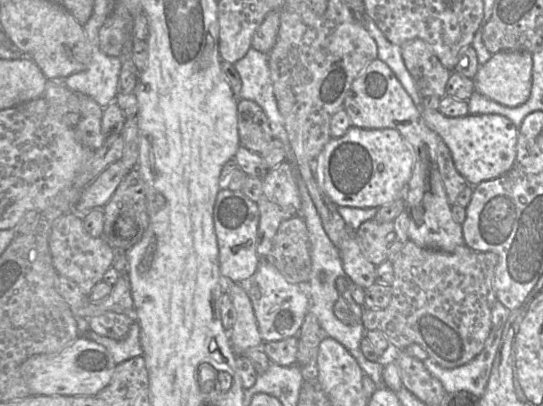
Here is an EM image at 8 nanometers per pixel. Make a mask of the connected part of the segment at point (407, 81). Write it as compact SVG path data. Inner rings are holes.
M365 16L362 23L376 42L377 58L390 67L414 103L423 110L422 98L425 97L420 96L415 82L404 64L400 46L391 43L370 18Z

